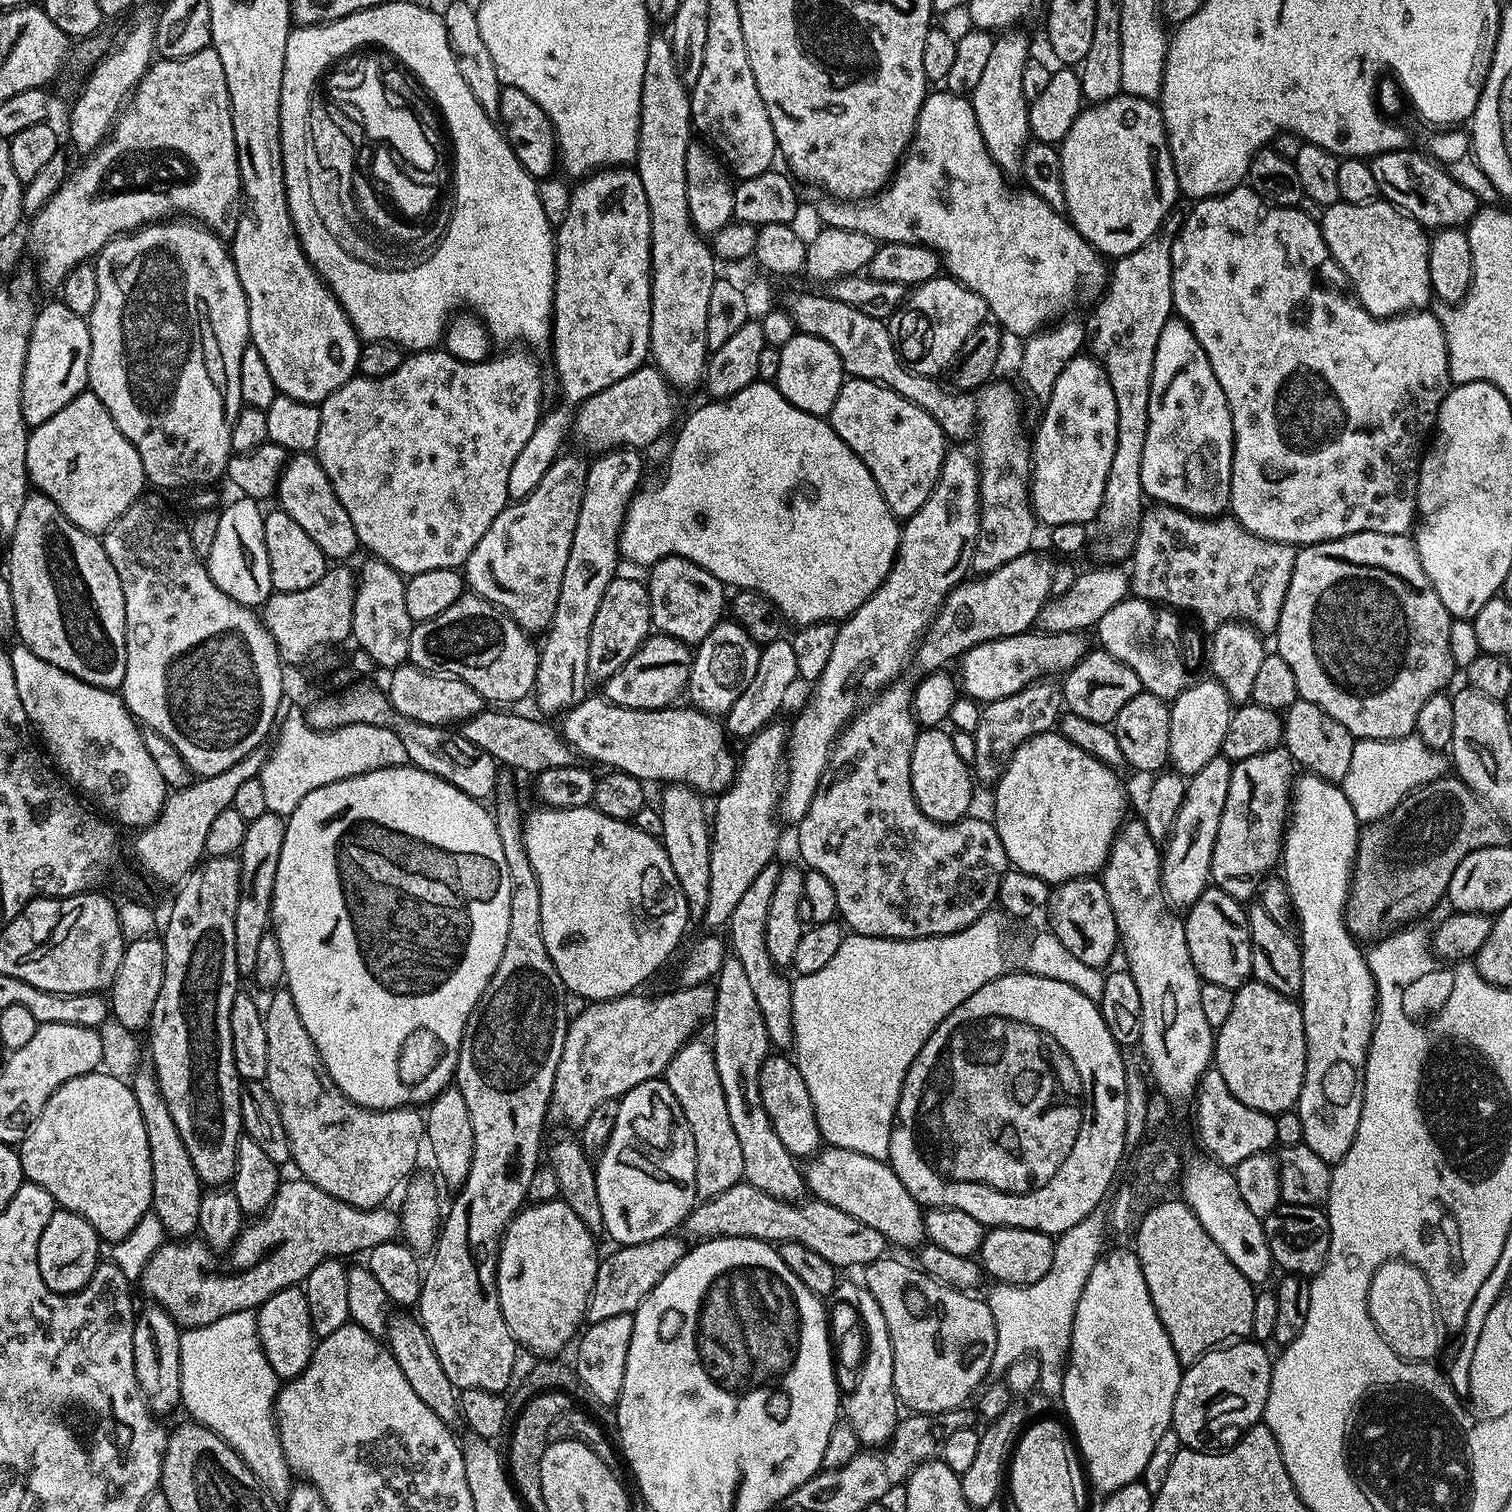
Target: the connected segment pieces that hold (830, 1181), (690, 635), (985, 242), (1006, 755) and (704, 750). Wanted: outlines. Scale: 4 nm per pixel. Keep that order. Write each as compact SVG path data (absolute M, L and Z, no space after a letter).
M824 1146L807 1164L808 1168L803 1169L804 1183L815 1199L838 1210L846 1210L846 1214L858 1218L858 1222L866 1222L866 1226L874 1226L889 1245L916 1250L925 1243L922 1206L912 1197L910 1190L902 1186L891 1163L866 1158L866 1154L854 1150Z
M674 555L667 556L666 559L651 565L649 572L652 573L646 576L646 583L650 594L650 614L653 629L657 633L681 640L686 645L695 646L703 642L706 634L710 634L710 630L714 630L714 626L718 626L720 621L725 619L726 596L724 600L724 592L726 592L726 585L718 578L714 578L714 574L710 574L702 566Z
M932 90L929 91L922 102L922 110L918 114L918 122L914 126L912 142L909 144L907 152L904 153L904 159L900 161L887 187L877 192L875 196L869 196L863 200L824 198L824 201L817 203L815 207L821 216L822 224L829 228L854 230L858 234L866 234L870 239L880 244L902 242L903 244L921 244L934 249L940 256L943 271L960 284L965 284L970 290L974 290L974 294L982 297L986 302L991 319L999 324L1007 335L1009 332L1012 336L1027 338L1032 333L1039 332L1045 321L1049 319L1049 317L1047 318L1048 308L1064 306L1077 296L1077 289L1081 286L1082 279L1092 282L1097 290L1103 289L1107 285L1108 268L1095 248L1080 237L1071 220L1056 212L1046 201L1038 198L1030 191L1012 192L1011 186L1007 183L1011 184L1006 179L1004 171L994 162L994 158L990 158L990 150L986 150L986 142L982 142L982 130L978 130L978 122L974 118L971 99L967 95L960 95L947 90L940 90L940 92Z
M1052 678L1035 680L1030 686L1018 690L1018 694L1010 694L1010 698L998 698L981 707L980 717L977 718L976 728L972 732L974 762L970 765L979 783L981 780L988 786L995 785L1002 778L1014 750L1018 750L1022 742L1057 727L1065 702L1061 685L1054 681Z
M592 694L563 713L562 739L573 753L651 782L687 784L700 794L719 794L736 777L737 757L728 749L725 725L691 706L623 708Z

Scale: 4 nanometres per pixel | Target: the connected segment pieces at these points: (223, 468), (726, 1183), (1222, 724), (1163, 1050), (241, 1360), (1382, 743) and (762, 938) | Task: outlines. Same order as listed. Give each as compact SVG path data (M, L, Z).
M161 222L146 224L131 234L118 236L111 240L100 255L95 257L94 267L98 274L98 299L94 301L94 310L86 317L90 330L90 366L88 367L88 388L106 406L114 426L138 450L142 458L144 479L156 488L192 488L200 490L212 486L219 476L228 470L228 462L233 455L230 446L230 430L234 430L234 418L241 410L240 391L238 390L238 369L242 363L242 350L250 347L248 335L248 303L238 282L238 270L232 261L229 245L214 232L196 222Z
M693 1038L676 1051L662 1077L670 1086L682 1114L694 1134L696 1169L694 1182L700 1200L709 1200L744 1180L741 1145L730 1123L722 1081L715 1068L715 1054L707 1039Z
M1205 678L1189 683L1178 698L1171 701L1170 714L1170 750L1168 758L1171 767L1185 778L1191 778L1210 762L1210 758L1221 755L1222 738L1226 738L1226 726L1230 726L1230 718L1234 711L1231 698L1222 690L1217 680Z
M1131 818L1125 819L1120 826L1120 832L1114 838L1112 849L1108 855L1108 860L1105 862L1102 869L1102 879L1104 881L1104 889L1106 890L1106 898L1110 898L1110 910L1114 910L1114 918L1116 919L1116 929L1120 935L1118 941L1119 947L1122 949L1122 956L1128 959L1126 970L1134 978L1134 982L1138 986L1138 994L1142 994L1142 1038L1139 1042L1139 1047L1144 1048L1144 1060L1148 1063L1147 1071L1152 1071L1151 1079L1156 1079L1155 1087L1162 1095L1167 1096L1169 1101L1184 1100L1195 1093L1196 1088L1200 1084L1200 1077L1208 1071L1214 1060L1214 1029L1210 1026L1210 1022L1206 1022L1206 1017L1202 1010L1202 1001L1200 999L1200 985L1202 983L1200 975L1196 973L1194 962L1190 958L1190 946L1186 946L1186 930L1184 929L1183 919L1178 915L1175 916L1173 905L1169 904L1167 896L1164 894L1164 877L1162 875L1162 848L1161 845L1153 838L1144 825L1143 819Z
M239 1312L226 1318L218 1318L218 1322L210 1322L210 1326L186 1328L180 1333L180 1353L182 1354L182 1390L180 1402L183 1411L188 1411L193 1421L203 1428L209 1428L218 1434L246 1462L246 1466L258 1478L277 1504L288 1503L288 1495L294 1487L294 1473L289 1468L280 1435L276 1429L276 1395L282 1387L281 1377L274 1374L270 1362L266 1362L266 1354L258 1338L258 1322L256 1312Z
M1403 736L1397 740L1357 740L1354 754L1350 758L1350 770L1346 770L1346 778L1342 787L1346 798L1350 798L1350 806L1354 806L1356 819L1361 822L1379 820L1381 816L1388 816L1402 802L1408 793L1432 780L1441 779L1444 771L1449 771L1450 764L1443 751L1428 748L1419 736Z
M773 862L746 886L746 894L738 901L738 906L734 906L734 914L727 922L726 933L730 941L731 955L736 956L742 967L746 970L751 989L757 998L758 1009L762 1012L762 1022L766 1024L766 1034L769 1042L780 1050L788 1050L793 1047L792 1027L794 1018L792 1017L792 986L789 977L784 977L781 969L770 958L770 952L766 950L766 910L770 910L770 898L774 898L774 886L778 886L781 865Z

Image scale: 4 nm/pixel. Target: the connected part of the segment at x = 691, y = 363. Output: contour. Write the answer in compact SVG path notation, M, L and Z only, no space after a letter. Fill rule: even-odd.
M654 34L648 43L646 74L642 74L640 133L634 170L646 190L652 235L652 305L650 306L650 360L673 389L701 383L708 366L706 305L718 278L718 260L709 241L692 225L690 198L686 198L686 150L694 143L692 98L678 78L674 50L667 35Z

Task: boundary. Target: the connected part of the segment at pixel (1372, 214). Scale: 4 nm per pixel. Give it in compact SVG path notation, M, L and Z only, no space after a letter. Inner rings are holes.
M1383 198L1372 200L1369 204L1329 204L1323 212L1324 217L1319 217L1318 223L1327 255L1331 259L1333 256L1337 266L1348 275L1360 307L1371 316L1387 318L1402 316L1405 312L1424 310L1433 303L1428 257L1430 236L1423 224L1419 224L1413 216L1407 216Z

